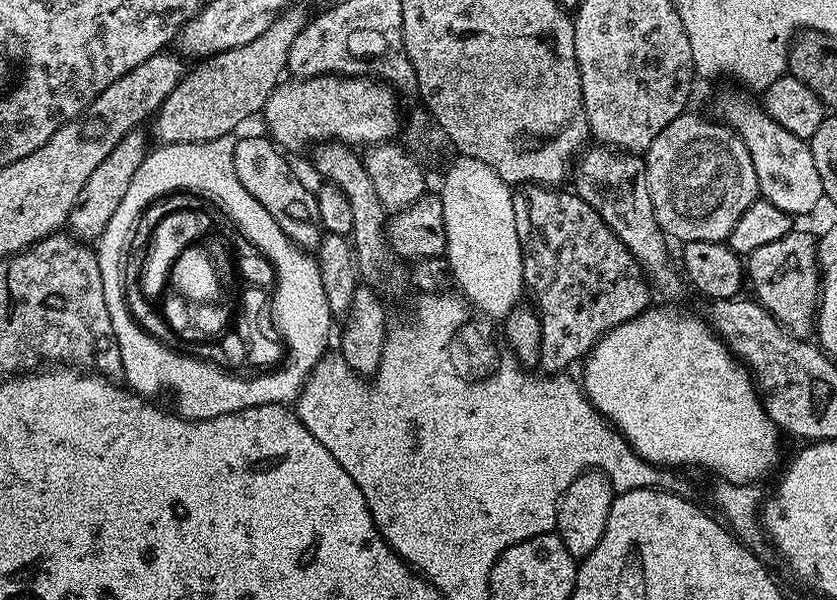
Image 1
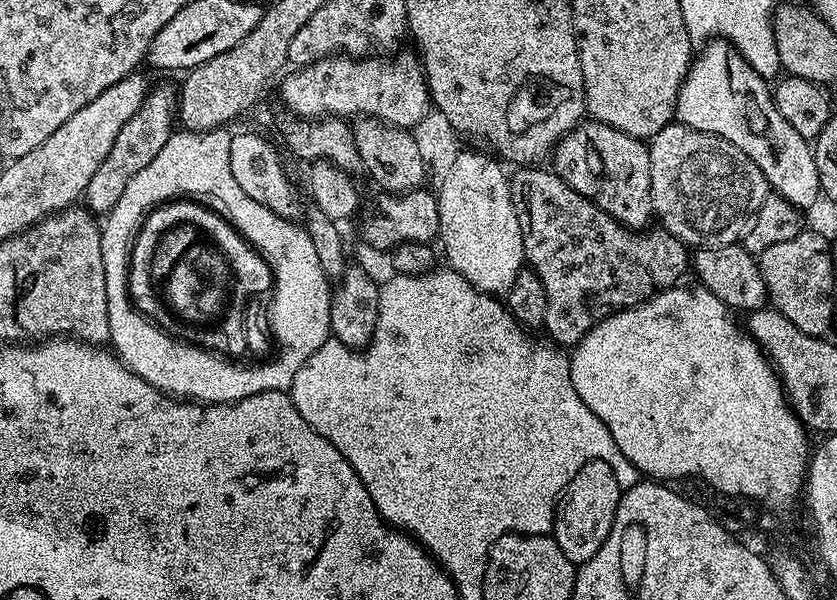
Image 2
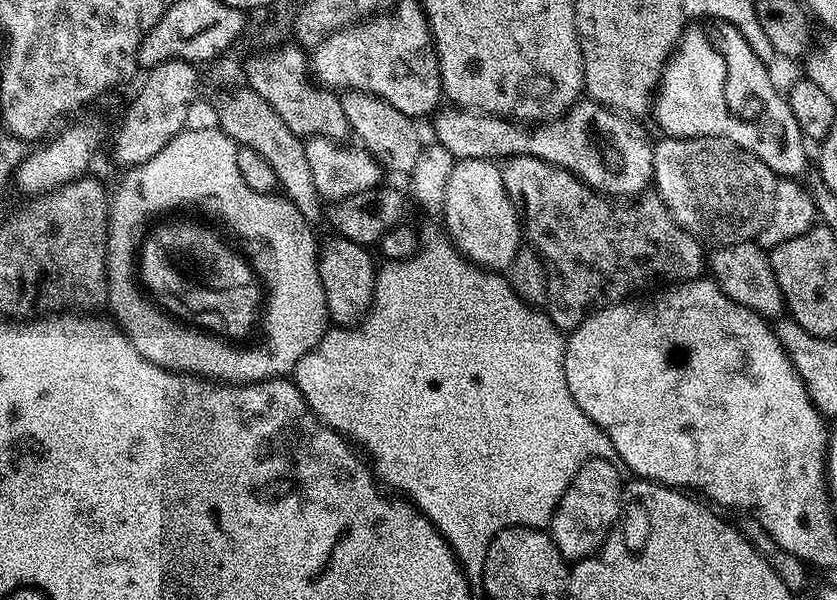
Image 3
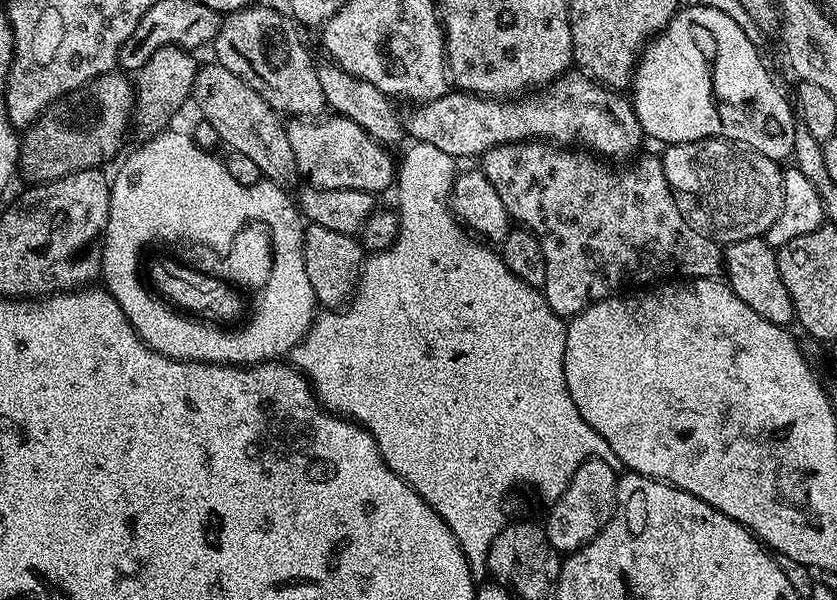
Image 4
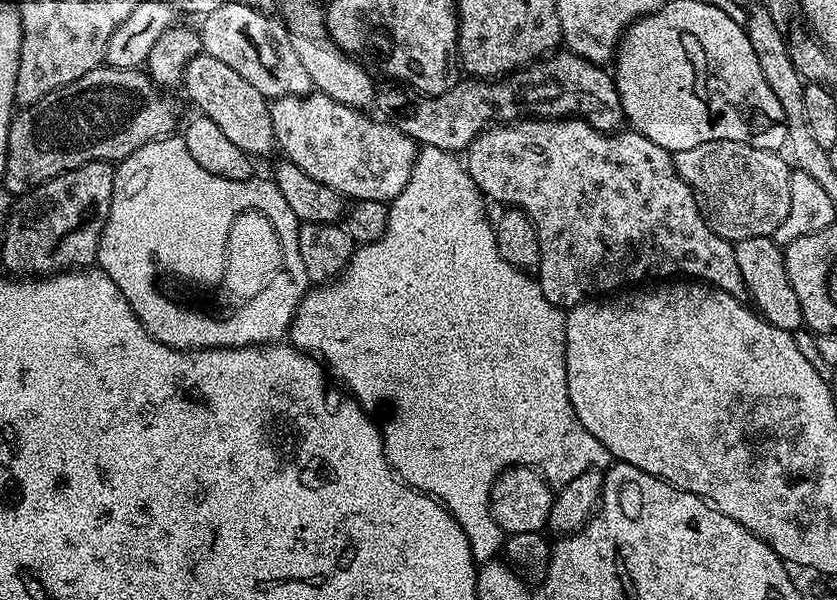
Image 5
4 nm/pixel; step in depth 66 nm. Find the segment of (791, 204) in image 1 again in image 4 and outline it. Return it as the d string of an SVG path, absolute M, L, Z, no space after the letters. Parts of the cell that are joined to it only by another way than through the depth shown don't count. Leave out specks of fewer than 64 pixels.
M684 6L672 15L670 21L657 36L653 36L644 46L639 61L634 69L634 79L630 85L630 99L632 109L636 111L638 122L642 126L645 137L661 140L661 145L681 144L682 142L694 142L695 140L707 140L709 138L723 138L735 142L740 146L747 146L753 152L760 152L766 158L777 162L784 162L789 159L794 150L794 130L798 123L794 115L793 105L786 97L780 93L778 85L772 81L772 76L768 73L768 68L764 65L764 60L760 57L757 41L746 38L742 26L730 18L730 14L722 14L722 10L714 10L710 6Z

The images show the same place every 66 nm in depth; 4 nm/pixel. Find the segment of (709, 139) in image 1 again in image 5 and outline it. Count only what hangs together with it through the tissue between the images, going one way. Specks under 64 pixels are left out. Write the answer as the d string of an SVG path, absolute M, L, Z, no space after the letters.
M711 140L691 150L675 153L676 169L698 197L713 236L733 242L742 238L771 236L790 210L793 169L779 151L771 152L746 142Z

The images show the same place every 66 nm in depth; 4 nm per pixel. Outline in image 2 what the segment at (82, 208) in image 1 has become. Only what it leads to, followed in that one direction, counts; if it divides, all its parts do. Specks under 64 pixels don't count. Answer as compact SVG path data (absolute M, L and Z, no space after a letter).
M160 84L149 91L142 102L138 114L134 114L126 121L126 126L118 130L118 138L114 138L114 146L110 146L110 154L102 158L102 166L94 170L94 178L90 178L90 186L86 186L82 200L89 212L93 214L107 214L122 198L130 178L143 170L157 154L170 142L172 133L178 124L178 92L175 87Z

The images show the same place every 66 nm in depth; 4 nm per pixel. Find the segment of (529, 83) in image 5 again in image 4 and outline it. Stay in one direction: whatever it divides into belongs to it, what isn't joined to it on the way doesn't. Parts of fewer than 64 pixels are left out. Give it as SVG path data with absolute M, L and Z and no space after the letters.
M569 70L563 76L558 77L552 81L551 84L541 87L539 90L529 91L527 94L521 95L519 98L489 98L487 96L476 96L473 92L462 92L459 90L449 90L444 96L439 96L433 100L425 100L412 106L412 109L402 116L402 123L405 133L413 141L416 142L430 142L430 146L435 146L438 150L443 150L444 153L450 154L454 158L461 158L460 156L476 156L476 158L483 157L486 150L490 150L494 146L502 146L503 144L518 144L521 140L539 140L541 142L551 142L557 146L579 146L581 149L587 150L589 153L595 154L600 158L608 158L604 156L628 156L631 152L639 153L641 151L640 143L646 140L642 126L636 117L636 111L632 109L632 101L627 95L621 94L619 91L605 88L598 80L592 79L591 76L585 74L580 70Z

